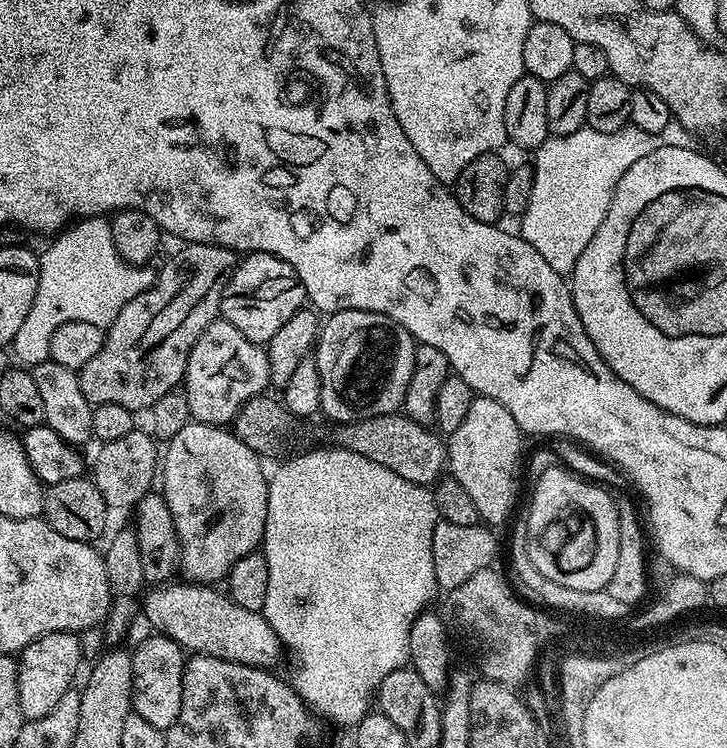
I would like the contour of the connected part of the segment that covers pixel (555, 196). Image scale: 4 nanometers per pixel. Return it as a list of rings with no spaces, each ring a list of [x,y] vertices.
[[[674,119],[658,135],[631,124],[618,131],[598,131],[585,126],[574,134],[551,135],[533,153],[531,196],[527,210],[520,218],[520,235],[556,273],[571,275],[582,251],[601,226],[622,174],[638,158],[644,158],[654,150],[666,146],[690,149],[695,144],[695,135]]]

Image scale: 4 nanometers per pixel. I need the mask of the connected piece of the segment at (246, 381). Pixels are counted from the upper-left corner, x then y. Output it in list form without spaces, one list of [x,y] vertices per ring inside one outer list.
[[[217,318],[198,334],[194,350],[186,362],[186,374],[182,387],[190,402],[190,414],[197,424],[231,425],[236,415],[250,402],[250,398],[261,395],[270,384],[270,362],[268,353],[261,345],[250,342],[238,326]]]

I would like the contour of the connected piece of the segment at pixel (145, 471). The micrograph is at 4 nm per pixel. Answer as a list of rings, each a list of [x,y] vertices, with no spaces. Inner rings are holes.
[[[134,430],[130,434],[126,434],[123,438],[114,438],[114,442],[106,442],[97,447],[96,461],[91,461],[90,464],[90,479],[98,486],[98,494],[102,494],[102,498],[107,502],[109,509],[116,510],[116,508],[128,508],[128,510],[135,509],[139,504],[140,499],[147,496],[149,492],[153,491],[155,482],[158,480],[158,465],[162,460],[162,452],[158,447],[156,449],[157,441],[153,439],[147,431]]]

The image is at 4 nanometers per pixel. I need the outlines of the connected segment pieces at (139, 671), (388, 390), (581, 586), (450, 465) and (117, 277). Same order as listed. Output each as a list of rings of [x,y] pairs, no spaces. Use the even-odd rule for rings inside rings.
[[[152,635],[156,636],[146,637],[137,648],[131,649],[134,666],[132,710],[142,718],[146,718],[146,722],[167,730],[170,726],[174,726],[182,710],[182,674],[186,663],[186,652],[169,636]]]
[[[366,310],[331,313],[323,321],[314,349],[318,378],[322,378],[320,412],[328,415],[336,424],[354,424],[366,418],[396,412],[403,405],[406,386],[410,386],[416,345],[412,335],[386,314]]]
[[[564,466],[546,470],[534,482],[532,505],[528,508],[528,550],[534,565],[542,574],[570,591],[603,592],[608,587],[614,565],[618,562],[618,510],[616,500],[604,488],[579,480]]]
[[[477,395],[473,399],[470,410],[466,410],[466,418],[462,418],[458,430],[454,430],[447,437],[447,471],[451,479],[456,480],[458,486],[466,490],[466,494],[470,494],[470,499],[474,502],[474,506],[478,506],[478,514],[485,525],[497,526],[496,524],[506,523],[512,507],[516,504],[516,475],[522,472],[520,439],[522,439],[520,427],[518,422],[514,422],[514,418],[510,418],[510,410],[506,410],[502,402],[482,395]]]
[[[85,216],[69,223],[53,240],[56,241],[40,256],[38,294],[34,294],[34,303],[10,345],[17,361],[26,366],[50,358],[50,338],[59,326],[72,321],[91,322],[105,329],[116,320],[126,302],[134,302],[156,281],[151,267],[131,264],[118,254],[111,223],[104,216]]]

